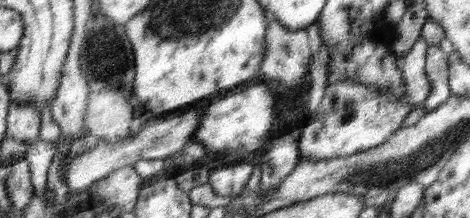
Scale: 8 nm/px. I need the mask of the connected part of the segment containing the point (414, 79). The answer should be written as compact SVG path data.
M420 35L412 46L412 49L405 56L398 57L398 67L402 69L404 83L406 84L405 90L408 96L407 101L412 110L424 103L424 100L429 95L430 88L428 85L428 77L426 77L426 52L428 46L425 39Z

